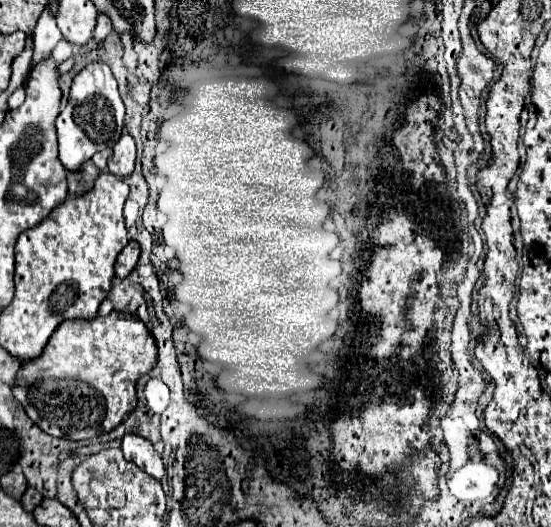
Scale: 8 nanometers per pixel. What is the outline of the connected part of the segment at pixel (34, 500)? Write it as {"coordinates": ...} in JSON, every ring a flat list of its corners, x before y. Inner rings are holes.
{"coordinates":[[28,487,26,493,24,493,22,499,20,499,20,503,22,503,22,507,24,507,26,511,34,511,34,507,36,507,40,501,42,501,42,495,40,495,34,487]]}

